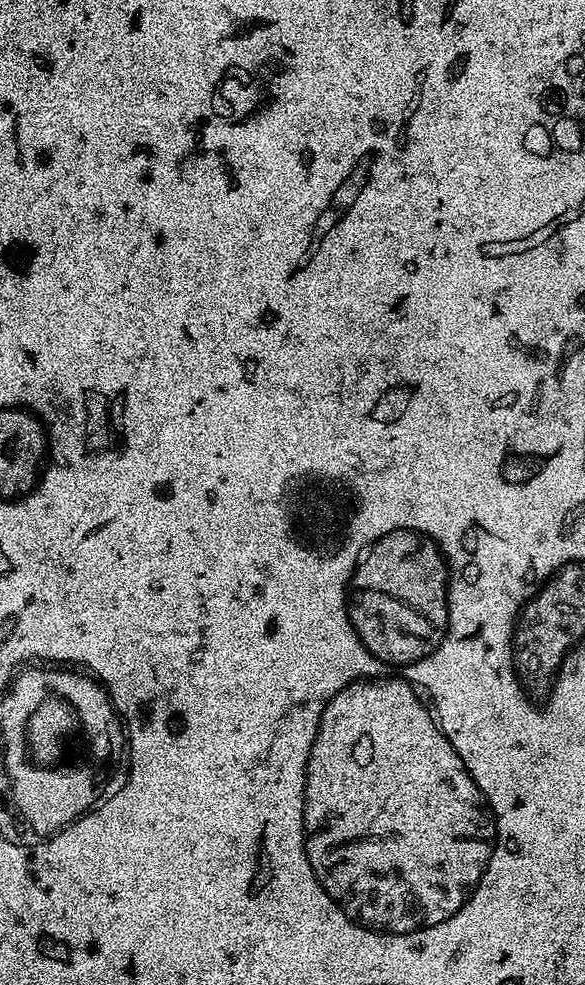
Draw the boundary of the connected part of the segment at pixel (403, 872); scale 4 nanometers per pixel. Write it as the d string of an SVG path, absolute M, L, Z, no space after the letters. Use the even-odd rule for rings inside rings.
M367 672L361 676L352 676L352 680L344 680L328 700L324 700L324 708L320 708L320 716L316 716L316 728L312 728L312 740L308 744L308 756L304 756L304 772L300 776L300 848L304 848L304 860L308 864L308 872L312 872L312 880L316 880L316 888L328 896L328 904L352 924L352 928L366 930L370 927L369 921L364 918L364 896L369 896L380 907L379 927L384 930L402 930L408 936L421 936L423 932L432 932L432 928L440 928L448 924L448 920L456 920L472 900L476 900L476 892L488 881L488 871L492 868L492 860L496 860L496 852L500 852L502 841L500 840L500 812L496 812L496 804L492 804L492 796L484 792L480 780L476 780L476 772L468 768L468 760L460 756L460 748L456 748L456 740L448 736L448 728L444 728L444 712L440 712L440 696L436 696L436 672L432 672L432 684L420 684L420 680L412 680L412 676L404 676L404 672ZM412 844L444 844L444 860L412 860Z

